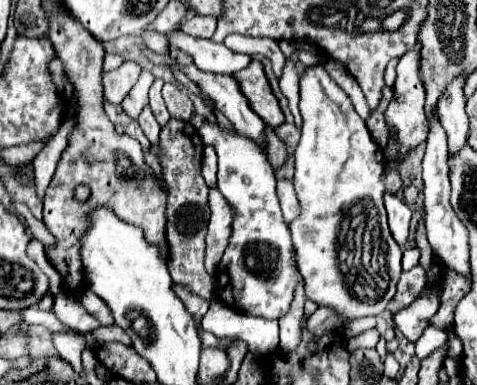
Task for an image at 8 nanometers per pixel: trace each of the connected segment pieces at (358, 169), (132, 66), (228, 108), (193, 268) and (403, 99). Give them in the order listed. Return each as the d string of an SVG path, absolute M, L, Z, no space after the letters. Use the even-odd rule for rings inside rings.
M321 63L307 67L301 75L299 113L303 117L303 127L299 145L295 149L295 191L303 211L293 223L289 223L289 229L295 245L295 261L305 279L305 293L319 305L333 307L341 317L345 317L345 321L377 315L395 295L403 253L397 241L391 237L387 211L383 207L383 151L371 139L365 121L355 113L347 93L335 85Z
M125 61L119 69L103 73L105 99L113 105L121 105L121 101L127 97L131 87L137 83L139 73L141 73L141 67L135 61Z
M193 63L187 67L181 67L189 79L201 83L201 87L217 101L219 111L233 123L239 133L251 137L265 149L265 139L263 139L263 119L257 117L257 113L251 109L247 97L241 93L239 83L231 75L211 75L199 71Z
M171 119L161 129L161 145L151 147L163 165L163 177L169 185L169 197L167 197L167 243L169 243L169 271L175 283L183 283L193 293L213 299L215 295L215 277L211 277L205 267L205 233L209 223L209 187L205 185L205 179L201 175L201 159L203 159L203 141L197 133L197 129L179 119Z
M419 43L415 45L415 49L411 49L407 55L403 55L399 59L399 65L397 65L397 81L395 81L393 91L395 91L395 95L393 95L387 111L385 111L385 121L397 129L397 139L401 143L401 149L399 149L397 161L389 163L389 167L397 167L397 163L403 159L403 155L411 147L415 147L421 141L425 141L427 139L427 133L429 133L427 117L425 117L425 111L423 111L425 89L423 89L423 81L419 79Z

